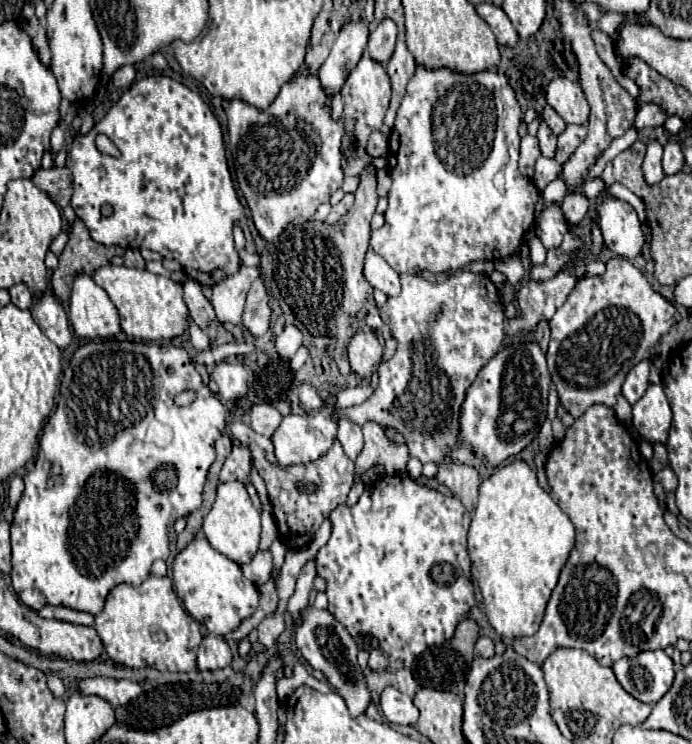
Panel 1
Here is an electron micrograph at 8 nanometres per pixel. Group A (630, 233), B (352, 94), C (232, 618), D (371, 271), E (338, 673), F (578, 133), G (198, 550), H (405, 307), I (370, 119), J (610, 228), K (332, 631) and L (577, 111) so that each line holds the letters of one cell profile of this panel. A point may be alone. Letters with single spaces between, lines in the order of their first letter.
A J
B I
C G
D
E K
F
H
L

